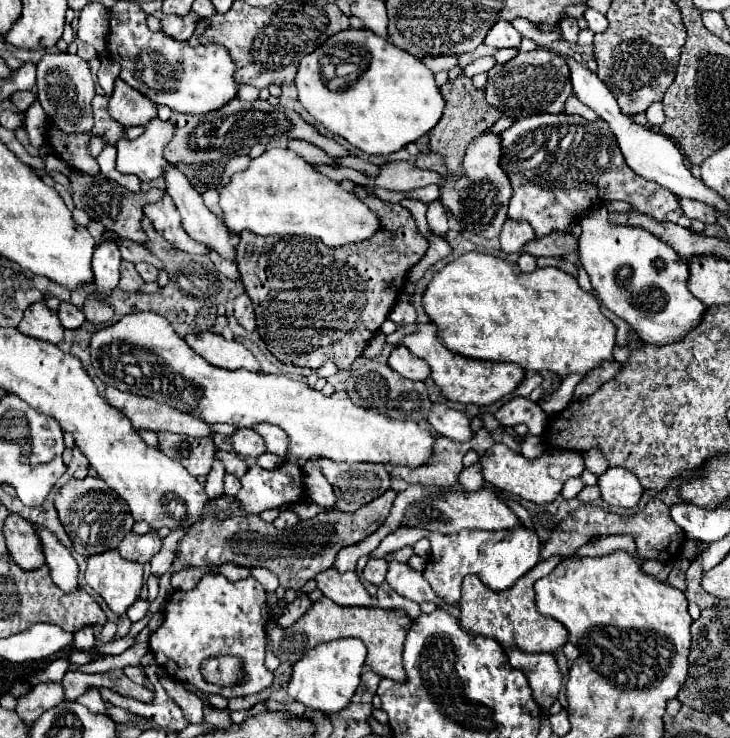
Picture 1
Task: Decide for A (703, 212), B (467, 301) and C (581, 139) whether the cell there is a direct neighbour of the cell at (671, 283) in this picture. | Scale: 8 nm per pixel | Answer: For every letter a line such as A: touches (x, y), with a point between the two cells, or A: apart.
A: apart
B: touches (598, 298)
C: touches (590, 207)

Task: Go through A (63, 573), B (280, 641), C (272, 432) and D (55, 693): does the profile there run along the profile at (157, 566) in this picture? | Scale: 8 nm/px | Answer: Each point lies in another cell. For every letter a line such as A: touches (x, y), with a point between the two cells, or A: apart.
A: apart
B: apart
C: apart
D: apart

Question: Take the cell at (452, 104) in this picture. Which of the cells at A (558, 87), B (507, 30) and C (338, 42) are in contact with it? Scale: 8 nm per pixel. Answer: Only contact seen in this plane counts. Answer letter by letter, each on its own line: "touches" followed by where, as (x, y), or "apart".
A: touches (491, 104)
B: apart
C: touches (442, 111)

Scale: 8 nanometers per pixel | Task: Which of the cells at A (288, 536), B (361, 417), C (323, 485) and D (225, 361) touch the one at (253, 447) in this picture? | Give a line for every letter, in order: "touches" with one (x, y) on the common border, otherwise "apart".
A: apart
B: touches (245, 427)
C: apart
D: apart

